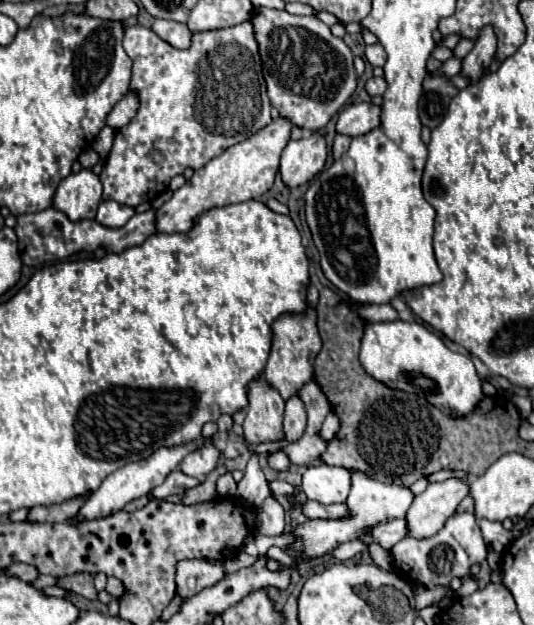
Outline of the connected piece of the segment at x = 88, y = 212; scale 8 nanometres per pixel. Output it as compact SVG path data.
M81 169L79 173L73 173L67 179L63 179L63 183L59 183L53 197L53 207L63 211L71 221L93 219L99 207L99 199L99 177L89 169Z

